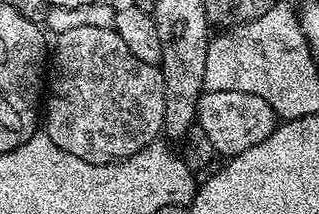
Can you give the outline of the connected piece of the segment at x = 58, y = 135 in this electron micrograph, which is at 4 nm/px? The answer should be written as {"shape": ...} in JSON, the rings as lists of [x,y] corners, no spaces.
{"shape":[[[81,26],[80,29],[68,29],[68,33],[60,33],[53,40],[48,90],[44,95],[44,134],[52,137],[52,141],[60,145],[66,155],[80,157],[80,161],[89,163],[119,163],[121,159],[140,153],[140,149],[163,134],[164,113],[164,85],[160,67],[140,61],[114,28]]]}

